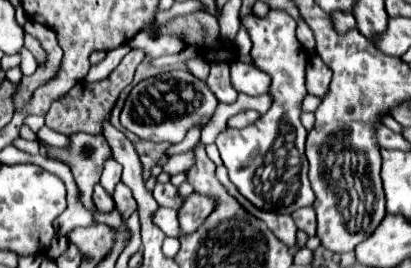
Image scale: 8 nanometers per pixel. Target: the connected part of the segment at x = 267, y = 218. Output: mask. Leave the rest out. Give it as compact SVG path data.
M218 166L218 168L216 168L216 176L218 176L220 182L226 186L226 190L228 190L250 214L254 214L256 218L262 218L262 220L266 222L266 226L268 226L284 244L288 244L290 248L294 246L294 242L296 242L296 226L294 226L294 220L292 220L290 214L272 214L272 212L258 210L258 208L256 208L254 204L250 204L250 202L238 192L238 188L230 182L224 166Z

